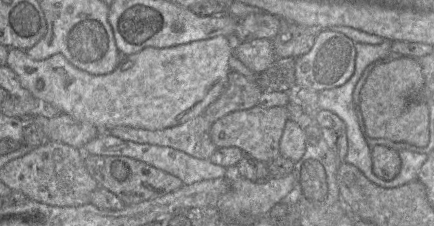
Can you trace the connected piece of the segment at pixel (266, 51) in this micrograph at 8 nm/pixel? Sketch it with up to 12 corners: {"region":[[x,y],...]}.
{"region":[[271,40],[235,42],[233,54],[255,74],[276,60]]}

